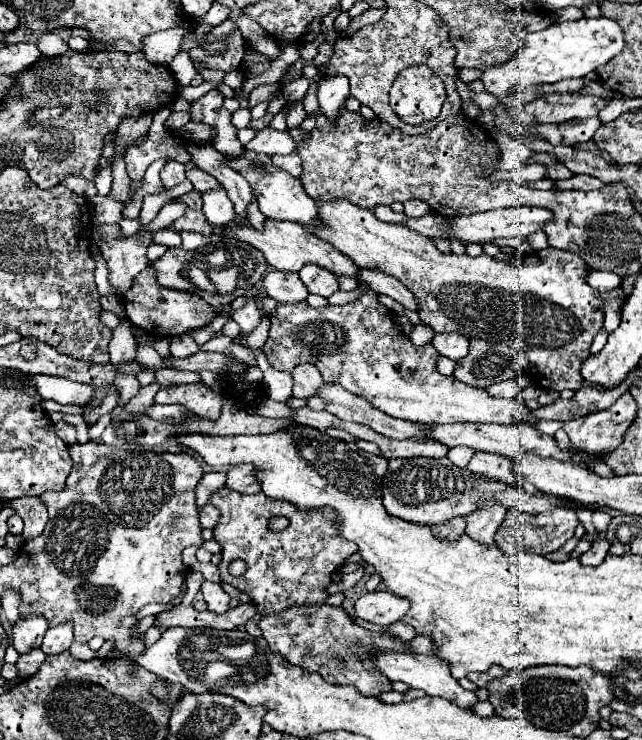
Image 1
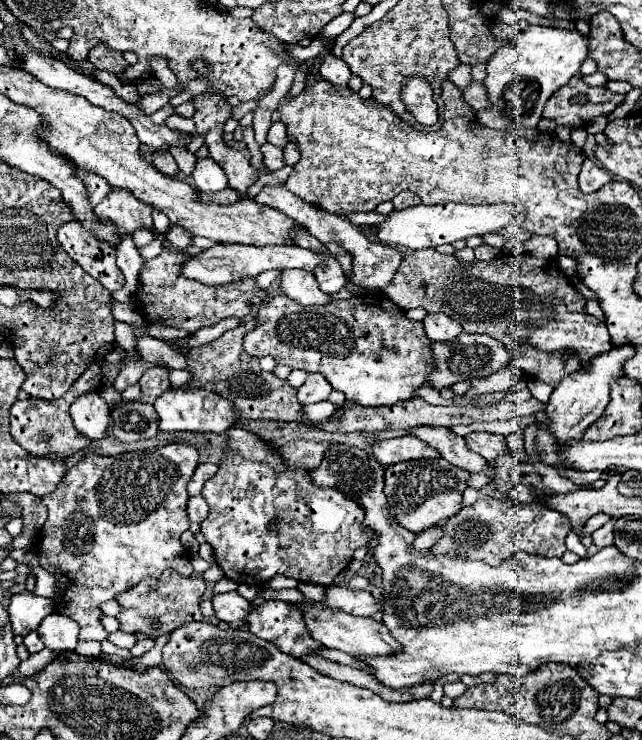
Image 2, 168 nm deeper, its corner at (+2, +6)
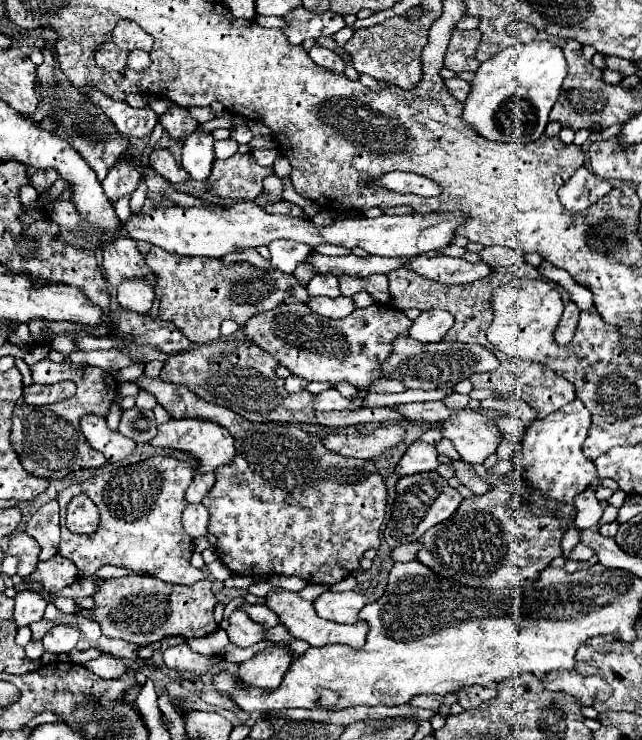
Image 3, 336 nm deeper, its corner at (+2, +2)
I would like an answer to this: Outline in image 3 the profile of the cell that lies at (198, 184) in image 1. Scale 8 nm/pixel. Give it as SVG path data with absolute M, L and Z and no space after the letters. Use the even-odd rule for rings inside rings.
M172 105L162 117L160 117L162 127L168 131L170 139L174 141L184 141L184 137L188 137L188 133L192 133L198 127L198 121L192 119L182 107Z

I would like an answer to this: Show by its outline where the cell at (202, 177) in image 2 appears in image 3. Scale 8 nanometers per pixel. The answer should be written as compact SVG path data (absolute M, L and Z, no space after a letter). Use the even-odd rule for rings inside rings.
M198 129L184 139L182 145L182 165L188 175L196 181L208 181L208 173L212 173L214 149L212 135L200 133Z

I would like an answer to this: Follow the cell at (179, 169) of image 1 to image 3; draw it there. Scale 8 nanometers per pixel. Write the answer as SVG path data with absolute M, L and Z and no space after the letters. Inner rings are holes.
M154 149L150 153L150 167L170 183L184 183L188 179L188 173L176 163L168 149Z

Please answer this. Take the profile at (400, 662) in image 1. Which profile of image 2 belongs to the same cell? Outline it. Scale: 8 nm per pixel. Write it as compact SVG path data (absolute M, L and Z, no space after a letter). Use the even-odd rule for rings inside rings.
M296 603L304 611L304 621L308 625L308 633L320 645L328 649L338 649L348 655L382 655L382 653L396 653L396 639L388 633L386 625L372 619L372 617L352 617L346 613L336 613L328 609L316 609L308 603Z

